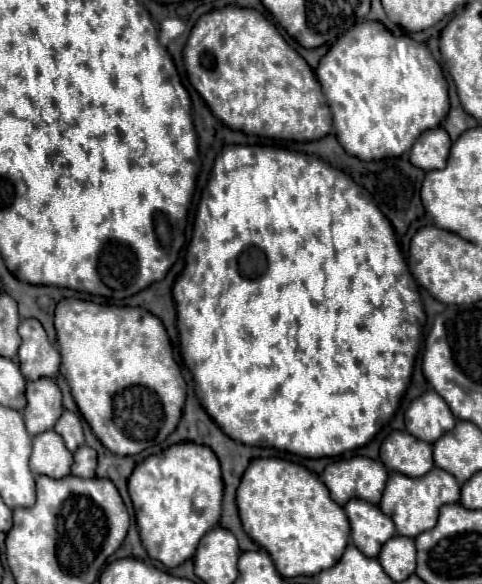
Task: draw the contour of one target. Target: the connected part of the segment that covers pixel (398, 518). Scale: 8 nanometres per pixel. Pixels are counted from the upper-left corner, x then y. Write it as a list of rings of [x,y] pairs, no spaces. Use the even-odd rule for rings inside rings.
[[[433,468],[429,474],[421,478],[409,478],[403,474],[389,474],[389,482],[385,486],[385,494],[381,498],[379,508],[393,518],[397,534],[407,536],[407,538],[417,538],[419,534],[431,530],[437,524],[437,512],[443,504],[453,504],[459,502],[461,498],[461,486],[459,482],[445,470]]]

